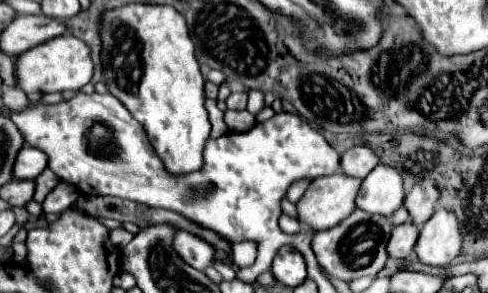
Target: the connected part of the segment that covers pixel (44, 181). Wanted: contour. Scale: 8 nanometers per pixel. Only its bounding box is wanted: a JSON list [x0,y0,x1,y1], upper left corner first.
[33,168,59,204]

